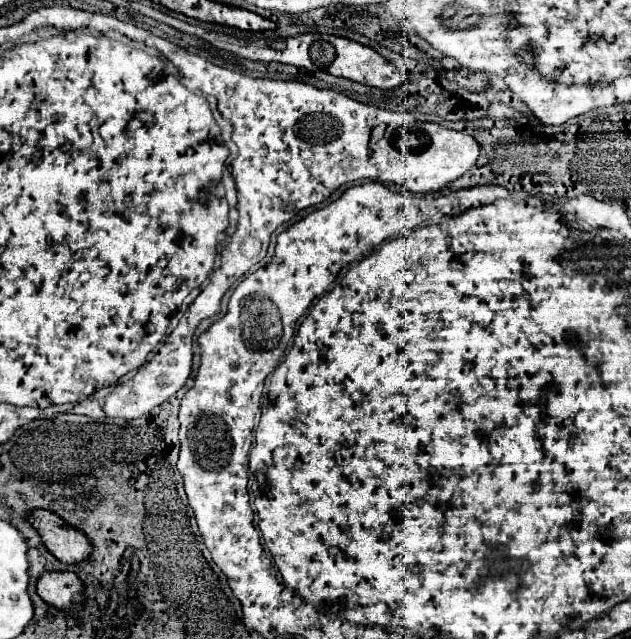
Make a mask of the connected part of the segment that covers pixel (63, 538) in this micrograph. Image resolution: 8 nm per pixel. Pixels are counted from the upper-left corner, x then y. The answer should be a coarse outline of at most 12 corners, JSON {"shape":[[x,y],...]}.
{"shape":[[48,510],[28,514],[44,546],[64,564],[90,554],[88,538]]}

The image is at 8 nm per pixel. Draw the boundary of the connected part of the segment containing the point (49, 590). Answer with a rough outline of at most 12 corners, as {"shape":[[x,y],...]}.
{"shape":[[44,572],[38,596],[56,608],[82,602],[74,572]]}

